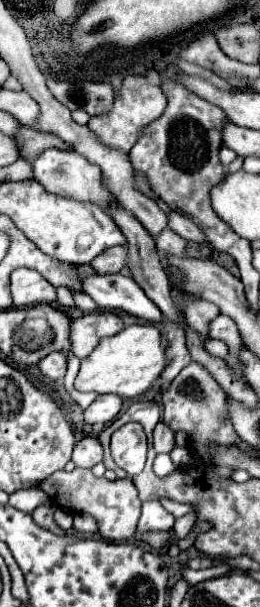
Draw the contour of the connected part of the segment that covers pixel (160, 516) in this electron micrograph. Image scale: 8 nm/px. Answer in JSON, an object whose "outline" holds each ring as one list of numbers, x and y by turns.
{"outline":[[145,502,143,512,139,518,139,530,171,530,175,524,175,518,159,504,159,502]]}

